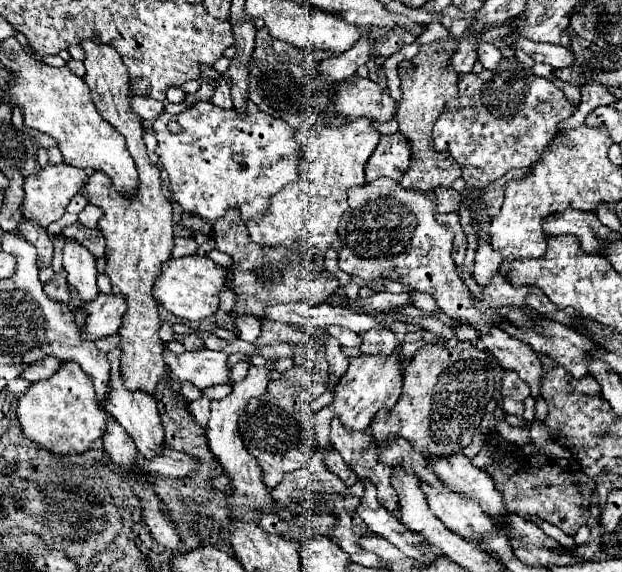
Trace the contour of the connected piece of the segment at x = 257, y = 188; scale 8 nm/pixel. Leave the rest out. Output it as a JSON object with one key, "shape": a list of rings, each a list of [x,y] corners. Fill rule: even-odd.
{"shape":[[[251,100],[247,102],[245,114],[235,114],[235,110],[223,110],[213,102],[197,102],[193,108],[181,114],[161,112],[153,122],[153,132],[159,142],[157,156],[161,158],[163,168],[169,174],[169,188],[173,198],[181,204],[181,208],[189,214],[201,216],[209,222],[219,220],[229,208],[237,208],[241,212],[243,222],[253,222],[257,216],[267,212],[271,204],[271,196],[277,194],[283,186],[297,182],[299,178],[299,142],[295,142],[295,130],[269,114],[263,114]],[[177,120],[183,126],[183,134],[171,134],[167,130],[167,122]]]}

